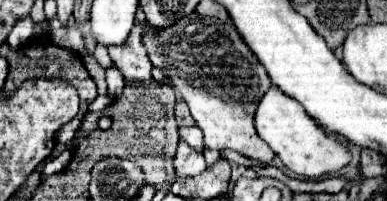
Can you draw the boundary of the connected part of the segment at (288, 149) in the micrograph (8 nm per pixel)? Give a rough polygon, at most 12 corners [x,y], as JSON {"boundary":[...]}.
{"boundary":[[278,88],[256,132],[296,174],[342,170],[350,150]]}

